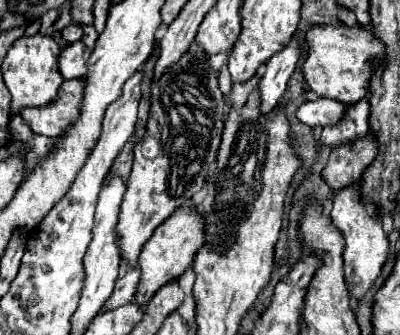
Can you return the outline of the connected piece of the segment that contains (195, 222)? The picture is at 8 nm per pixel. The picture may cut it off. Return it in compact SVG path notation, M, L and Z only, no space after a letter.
M178 209L174 215L170 215L142 247L142 253L138 257L138 267L142 275L134 295L134 303L140 303L140 307L144 307L160 287L180 277L192 265L196 249L202 243L204 243L204 219L198 211Z

